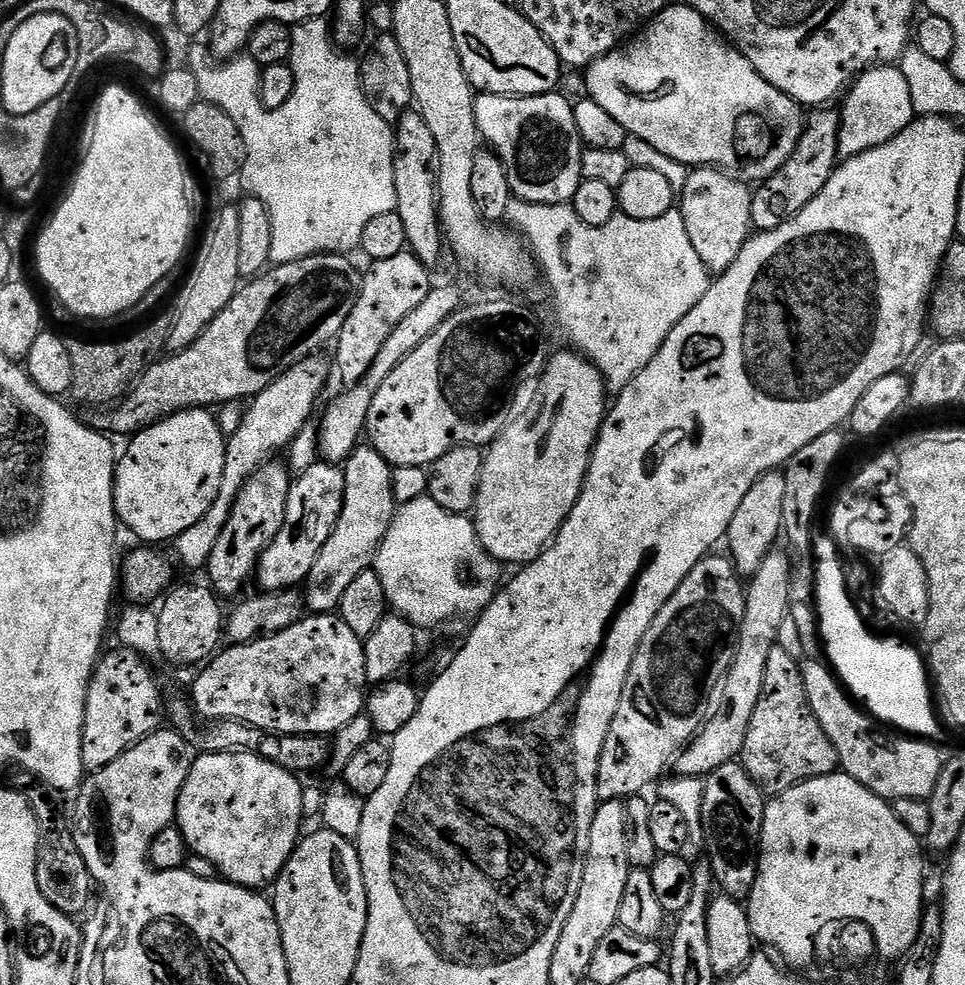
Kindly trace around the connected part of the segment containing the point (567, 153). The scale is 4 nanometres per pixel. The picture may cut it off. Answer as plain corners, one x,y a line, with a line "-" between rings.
559,91
541,96
499,96
486,92
476,96
474,118
479,139
491,148
506,168
506,178
517,200
535,204
567,204
574,198
582,174
582,145
574,126
573,101

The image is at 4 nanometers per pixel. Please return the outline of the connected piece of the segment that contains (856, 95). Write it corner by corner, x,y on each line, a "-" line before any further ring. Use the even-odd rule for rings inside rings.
877,65
865,69
849,87
845,98
844,106
839,111
838,138
838,156
844,160
873,149
874,146
884,145
916,118
910,99
910,86
900,68
895,65

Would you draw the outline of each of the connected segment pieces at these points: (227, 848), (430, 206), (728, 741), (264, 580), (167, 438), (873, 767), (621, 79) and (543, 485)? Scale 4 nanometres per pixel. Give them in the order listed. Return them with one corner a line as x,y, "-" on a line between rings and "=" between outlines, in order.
206,752
197,755
192,762
192,769
186,778
186,782
180,791
180,797
176,803
175,827
180,829
180,833
186,838
189,849
195,855
207,858
209,862
214,862
217,873
229,884
237,884
243,888
253,890
263,889
263,884
271,885
280,876
280,871
286,866
286,862
291,858
292,851
302,839
302,831
300,832
300,823
306,820
304,811
302,810
302,794
305,785
300,784
301,777
290,770
282,770
282,766
274,766
274,762
266,762
266,758
262,758
254,752
=
409,110
404,112
400,120
394,125
396,133
396,153
394,154
394,190
396,191
396,211
402,218
402,226
406,226
406,238
408,239
408,248
423,263
429,266
435,266
440,260
440,244
442,248
442,229
440,226
440,210
438,207
438,189
436,187
437,169
434,167
436,163
436,143
434,142
434,133
431,132
430,126
426,126
426,118
422,118
422,114
418,110
=
773,550
762,558
762,566
746,584
744,601
746,610
740,627
740,643
736,645
736,657
724,677
722,696
728,699
728,709
711,717
692,740
692,743
676,757
674,772
678,776
709,776
718,766
735,761
744,748
746,731
750,730
750,718
762,698
762,682
766,682
766,662
770,650
777,647
776,639
782,620
789,616
792,597
792,562
787,551
=
314,463
293,479
282,530
278,530
274,542
266,546
256,564
254,580
261,584
259,587
263,591
277,592
283,588
296,588
307,581
322,546
326,546
326,538
330,538
342,514
345,494
344,469
334,464
=
187,408
184,412
175,412
173,416
167,416
166,419
151,424
149,428
143,428
141,432
137,432
135,436
131,437
127,444
128,449
122,452
116,461
116,480
112,483
116,519
123,527
125,524
140,539
137,541
148,546
164,546
160,544
166,543
167,540
168,543
175,541
176,537
182,535
186,530
190,530
190,526
194,526
194,522
198,522
198,518
202,518
202,514
206,514
206,510
210,510
214,498
218,498
218,490
222,486
222,470
226,466
226,433
221,430
219,419
209,409
=
805,659
802,671
810,710
814,718
818,718
818,726
826,730
826,738
834,742
834,750
838,754
843,772
850,778
862,782
866,790
878,794
889,802
902,798
927,800
938,783
938,774
945,761
945,757
940,756
939,750
932,745
935,743
924,738
909,738
904,734
887,736
886,733
879,732
876,729
877,721
853,703
841,681
833,675
823,659
=
680,3
659,12
619,48
589,64
586,92
602,110
622,122
629,136
650,142
666,158
674,158
674,162
692,168
719,168
745,182
763,182
778,174
804,133
806,116
801,105
782,94
782,90
770,86
698,10
=
553,351
544,365
544,375
539,385
540,409
532,424
520,418
513,419
506,431
487,445
484,452
474,523
482,546
504,566
523,566
534,562
552,543
570,510
574,510
574,502
578,502
596,439
600,437
600,428
610,407
610,393
599,370
579,352
567,351

